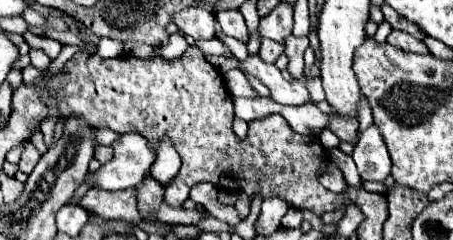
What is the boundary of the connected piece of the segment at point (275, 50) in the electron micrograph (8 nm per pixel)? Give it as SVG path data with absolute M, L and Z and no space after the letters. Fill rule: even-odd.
M262 39L260 57L262 57L264 61L274 63L274 61L282 55L282 51L284 51L284 45L280 45L280 43L276 43L276 41L270 41L270 39Z

